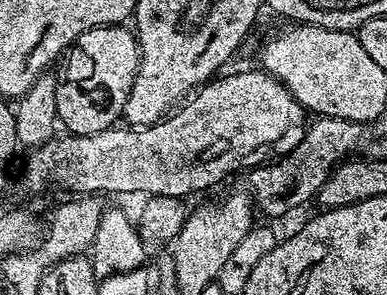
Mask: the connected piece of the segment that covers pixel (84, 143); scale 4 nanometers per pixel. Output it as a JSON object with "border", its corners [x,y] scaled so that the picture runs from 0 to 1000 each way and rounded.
{"border":[[[667,231],[584,254],[527,285],[475,356],[403,420],[297,427],[258,441],[243,461],[171,454],[163,475],[137,468],[90,498],[67,542],[70,617],[88,637],[109,637],[127,610],[152,610],[191,658],[372,651],[393,664],[481,671],[481,661],[527,644],[610,580],[672,502],[693,502],[703,536],[734,532],[762,505],[791,451],[796,393],[752,312],[708,258]]]}

